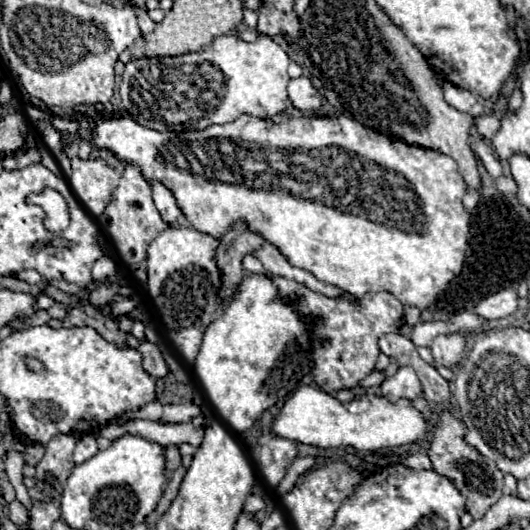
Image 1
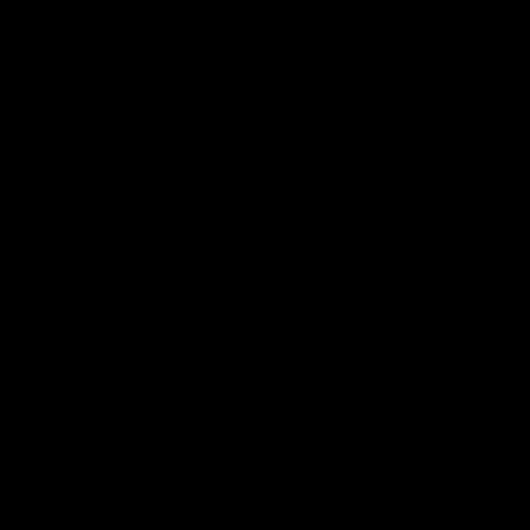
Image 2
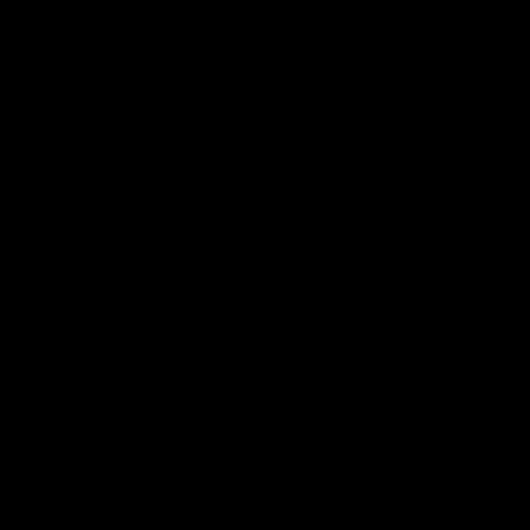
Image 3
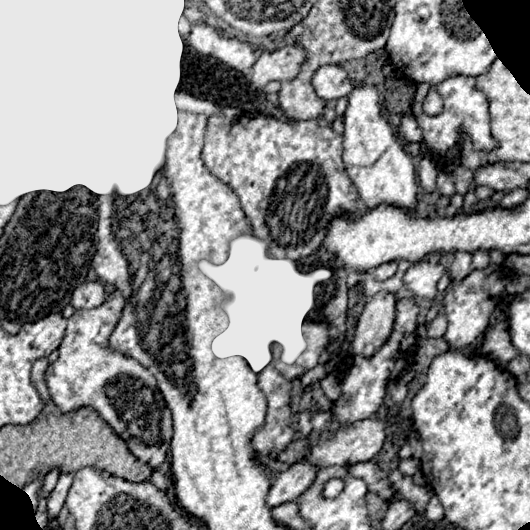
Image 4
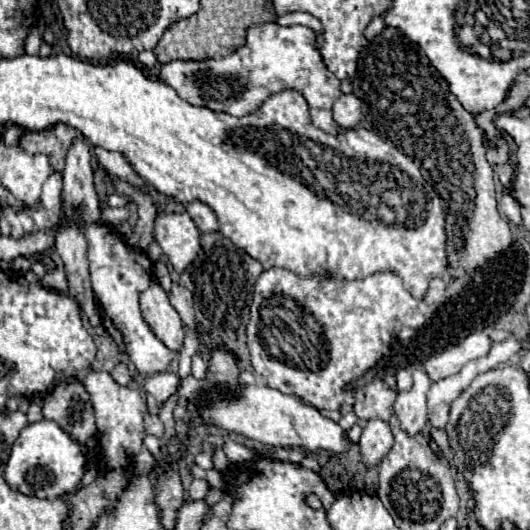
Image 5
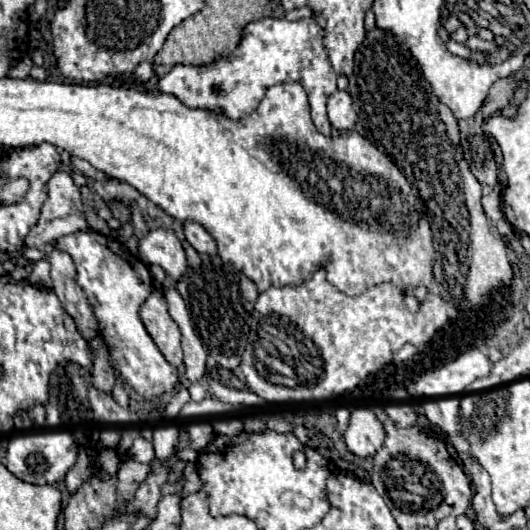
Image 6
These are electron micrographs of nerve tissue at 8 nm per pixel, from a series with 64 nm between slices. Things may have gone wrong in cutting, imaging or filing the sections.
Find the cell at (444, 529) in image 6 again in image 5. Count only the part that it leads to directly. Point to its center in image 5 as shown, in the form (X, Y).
(448, 529)

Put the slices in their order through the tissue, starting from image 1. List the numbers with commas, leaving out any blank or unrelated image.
1, 4, 5, 6

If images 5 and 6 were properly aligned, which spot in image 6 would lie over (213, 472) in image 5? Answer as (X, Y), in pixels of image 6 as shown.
(200, 454)

